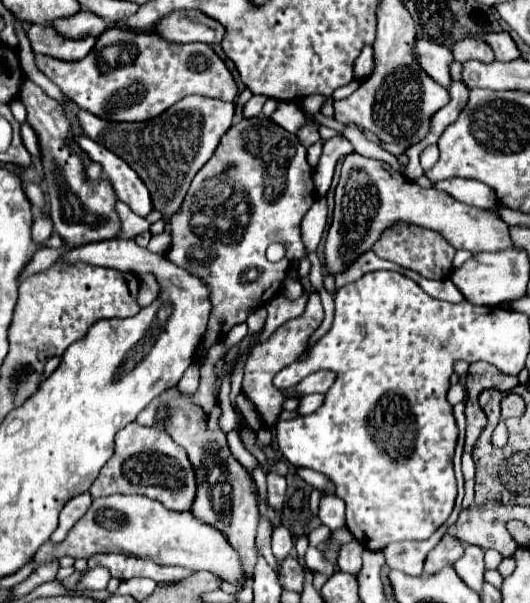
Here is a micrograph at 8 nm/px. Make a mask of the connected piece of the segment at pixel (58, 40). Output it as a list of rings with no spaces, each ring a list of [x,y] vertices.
[[[34,24],[28,30],[28,40],[36,54],[44,54],[44,56],[52,56],[64,61],[84,58],[96,44],[94,36],[82,38],[82,40],[68,40],[68,38],[58,36],[52,28],[40,26],[40,24]]]

